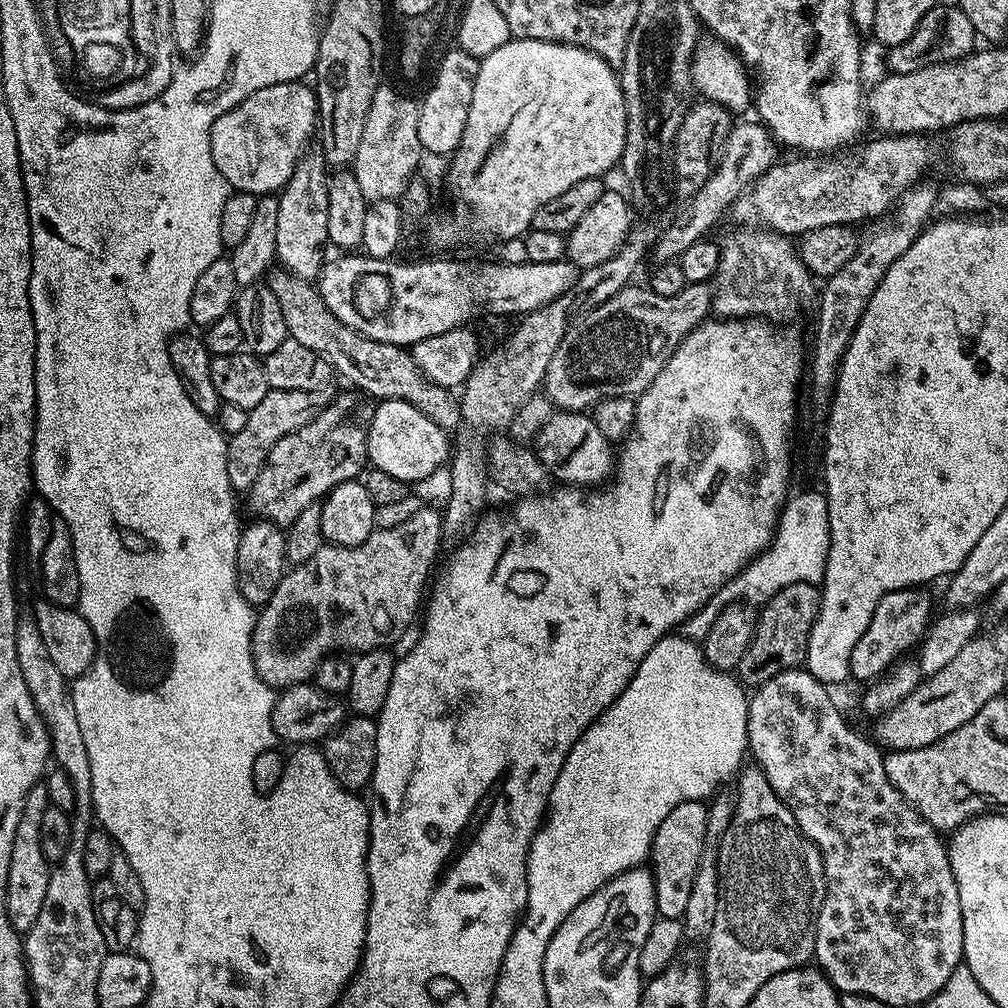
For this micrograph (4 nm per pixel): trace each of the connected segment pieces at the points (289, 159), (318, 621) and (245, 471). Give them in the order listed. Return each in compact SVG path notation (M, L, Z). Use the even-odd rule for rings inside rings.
M289 82L266 86L250 98L246 98L238 106L222 114L214 122L210 134L210 150L214 158L214 166L226 178L229 189L236 192L248 192L257 198L279 193L280 189L290 182L300 157L309 147L308 139L313 139L318 128L318 113L316 111L316 93L304 82Z
M422 506L418 514L414 514L410 522L402 522L402 526L376 528L366 542L353 548L325 543L309 561L285 571L272 597L259 609L252 635L252 657L262 683L273 690L307 684L315 677L316 667L330 655L388 648L395 640L402 639L416 616L416 607L419 604L421 607L425 599L429 587L428 571L440 552L443 540L441 509Z
M327 387L314 390L278 390L271 389L258 406L248 409L246 426L239 434L228 440L226 454L226 474L230 474L230 486L237 494L247 493L252 483L258 478L260 468L266 462L270 450L286 434L306 426L332 401L333 393Z

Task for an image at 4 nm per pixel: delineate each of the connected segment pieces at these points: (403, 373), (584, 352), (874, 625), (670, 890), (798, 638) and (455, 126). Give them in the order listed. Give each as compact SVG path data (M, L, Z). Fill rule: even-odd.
M276 270L267 277L266 283L274 298L278 298L278 306L282 309L282 319L286 321L289 337L314 350L314 354L326 358L333 373L349 380L353 389L377 401L410 402L410 406L422 410L422 414L426 414L430 422L445 430L455 429L461 423L457 397L449 389L430 383L418 370L407 347L371 340L350 326L338 322L338 318L330 314L326 302L322 302L319 291L297 276L289 276L283 270Z
M711 283L686 284L673 297L662 297L648 286L636 287L618 290L614 298L585 312L558 342L542 385L557 409L587 413L615 396L639 398L658 378L672 351L713 311Z
M903 588L886 594L878 602L870 618L870 626L858 638L858 646L850 654L850 673L853 677L865 676L868 682L883 677L901 659L903 652L917 647L924 639L933 621L932 600L920 588Z
M704 800L678 802L678 806L674 806L674 810L662 818L662 826L658 826L654 834L650 867L654 878L656 911L663 919L680 920L683 917L690 890L694 890L694 874L698 874L698 862L708 839L707 821L708 804Z
M794 582L794 586L782 588L774 598L759 609L752 629L752 641L742 654L738 676L745 685L759 686L765 684L774 674L782 674L791 668L804 664L804 655L808 649L810 630L816 621L821 606L820 588L806 582Z
M458 46L445 59L439 84L432 96L422 96L418 107L418 142L425 153L451 157L462 142L462 130L466 130L466 114L470 114L470 98L474 94L474 78L478 78L480 60L466 54Z

